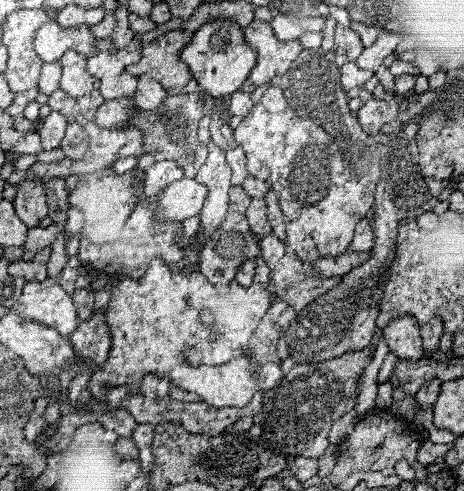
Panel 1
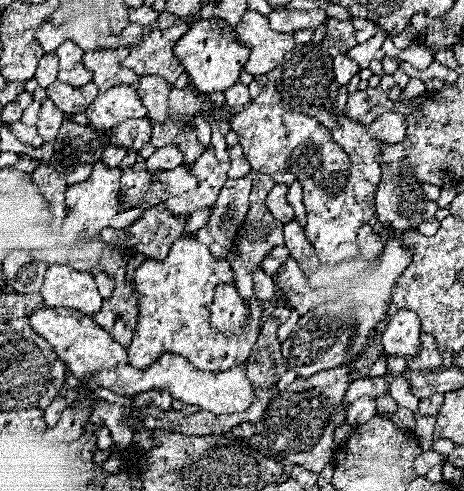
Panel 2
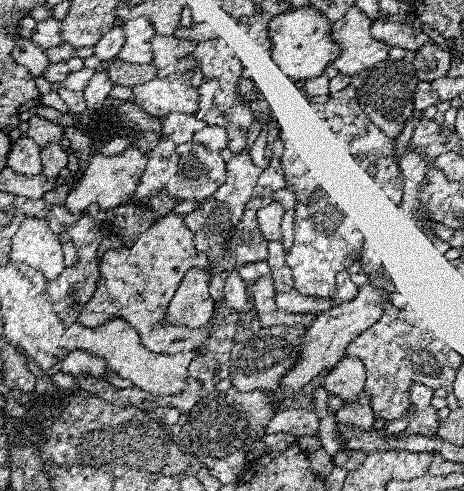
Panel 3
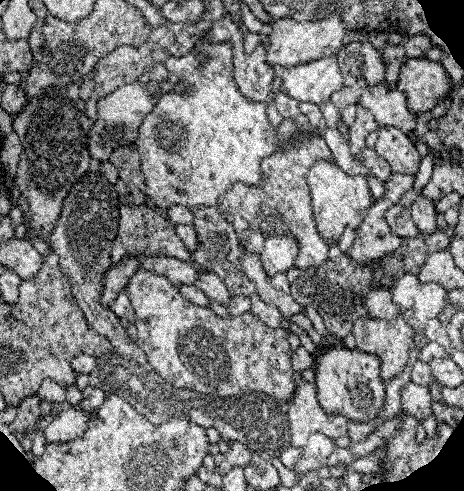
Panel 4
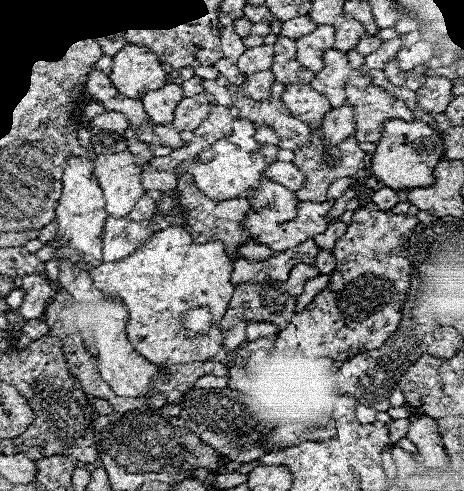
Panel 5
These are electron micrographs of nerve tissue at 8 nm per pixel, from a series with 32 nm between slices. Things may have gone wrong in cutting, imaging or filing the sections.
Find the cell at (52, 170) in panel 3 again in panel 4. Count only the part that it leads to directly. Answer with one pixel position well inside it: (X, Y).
(398, 150)

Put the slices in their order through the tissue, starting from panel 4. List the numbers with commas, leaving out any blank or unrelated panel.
4, 1, 5, 2, 3

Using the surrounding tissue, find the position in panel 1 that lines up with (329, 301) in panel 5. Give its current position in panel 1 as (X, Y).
(292, 208)

